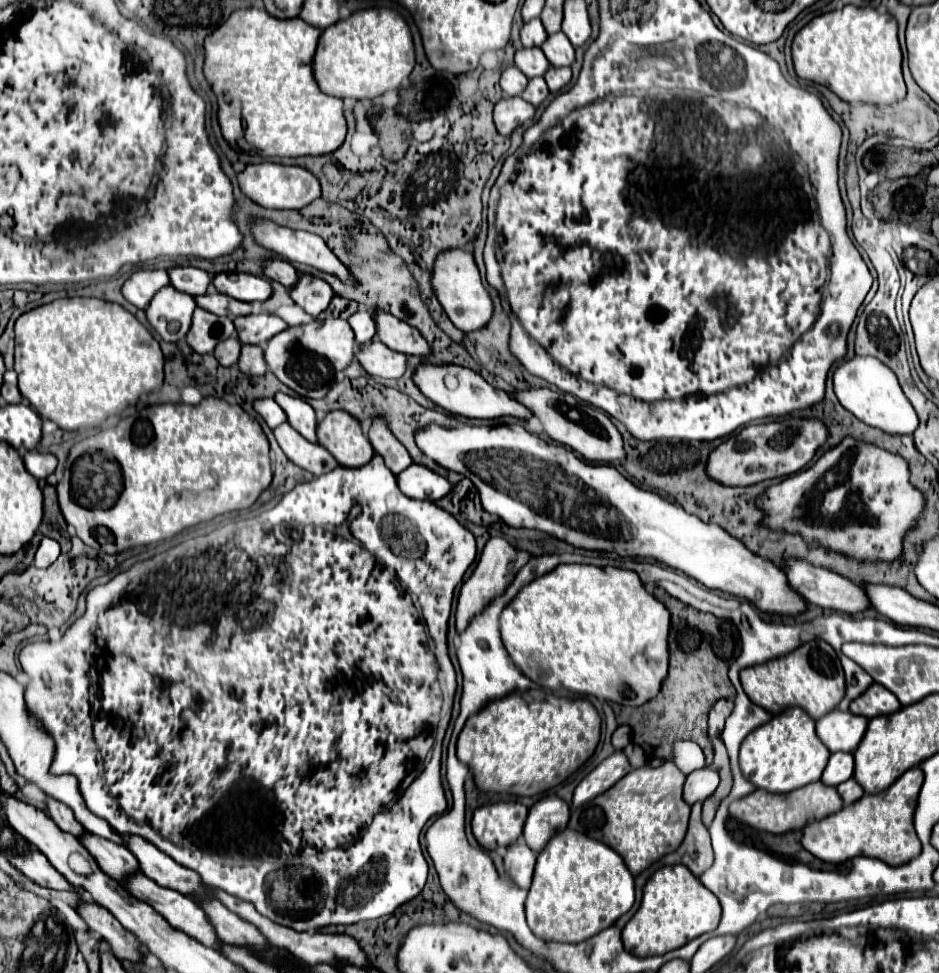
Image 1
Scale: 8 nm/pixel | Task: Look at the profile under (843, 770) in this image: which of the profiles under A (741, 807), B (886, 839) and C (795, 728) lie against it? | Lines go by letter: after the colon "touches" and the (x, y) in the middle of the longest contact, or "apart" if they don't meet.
A: touches (828, 784)
B: apart
C: touches (825, 766)

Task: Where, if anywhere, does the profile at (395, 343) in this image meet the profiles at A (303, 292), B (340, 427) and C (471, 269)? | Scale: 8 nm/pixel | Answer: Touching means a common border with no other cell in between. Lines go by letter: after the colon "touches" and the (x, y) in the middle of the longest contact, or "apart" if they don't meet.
A: apart
B: apart
C: apart

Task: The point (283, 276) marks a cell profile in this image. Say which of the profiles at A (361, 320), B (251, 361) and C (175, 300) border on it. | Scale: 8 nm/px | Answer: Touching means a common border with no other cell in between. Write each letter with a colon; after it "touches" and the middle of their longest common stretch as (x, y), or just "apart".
A: apart
B: apart
C: apart

